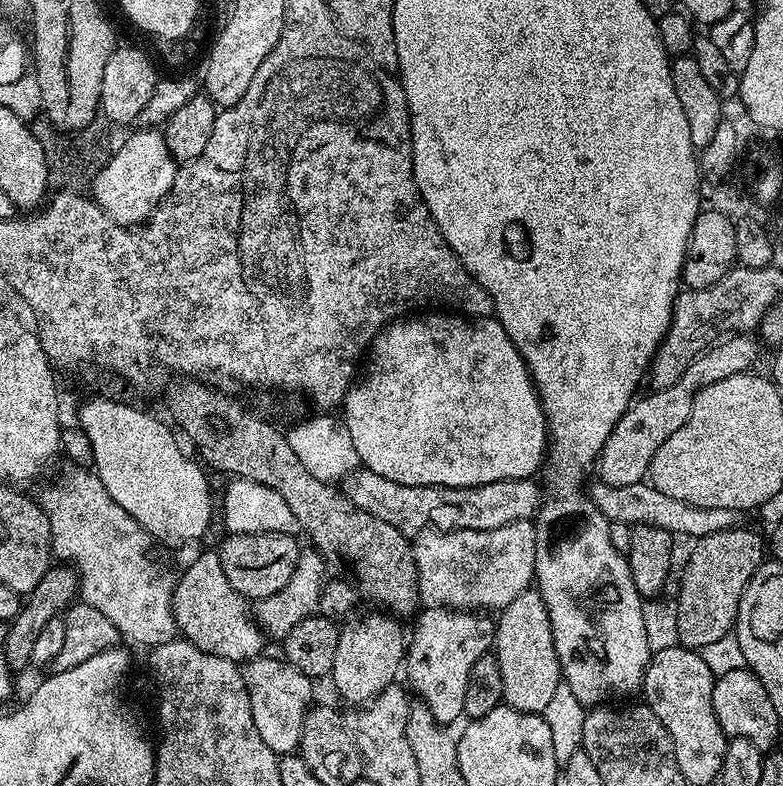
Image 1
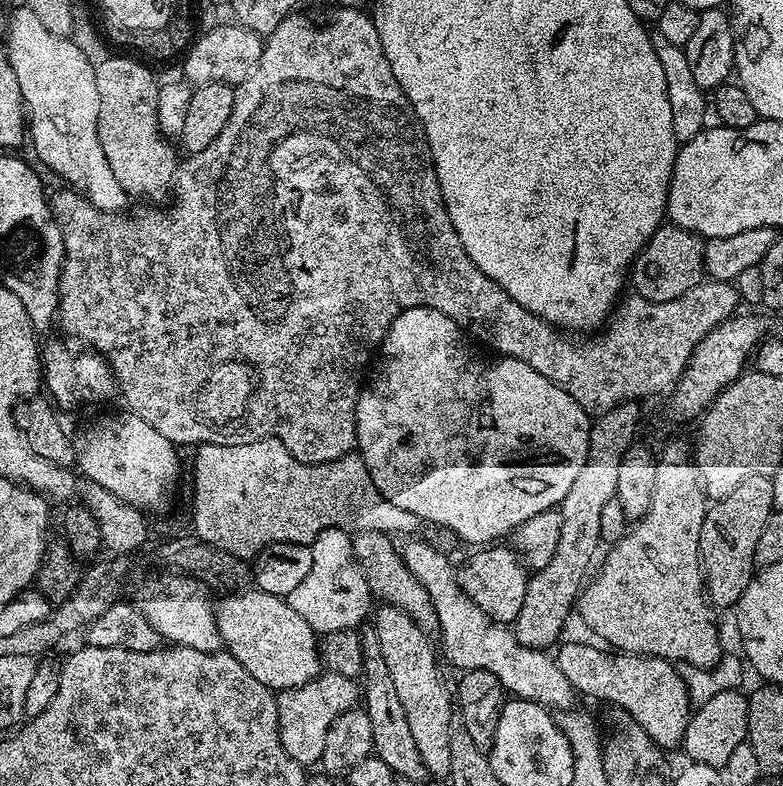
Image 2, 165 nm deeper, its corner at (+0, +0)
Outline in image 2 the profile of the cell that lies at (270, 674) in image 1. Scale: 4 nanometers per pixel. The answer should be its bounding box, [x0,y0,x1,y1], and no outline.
[275,672,346,766]

